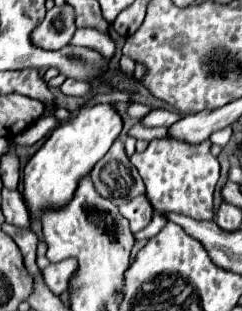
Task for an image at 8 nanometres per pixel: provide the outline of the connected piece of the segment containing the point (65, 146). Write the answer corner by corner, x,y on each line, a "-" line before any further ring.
93,104
81,108
71,120
61,122
51,130
45,144
29,158
25,166
23,178
23,198
27,202
29,212
41,214
45,208
61,208
65,206
75,190
77,182
91,172
95,162
99,162
105,152
111,148
113,140
121,134
123,120
113,104

